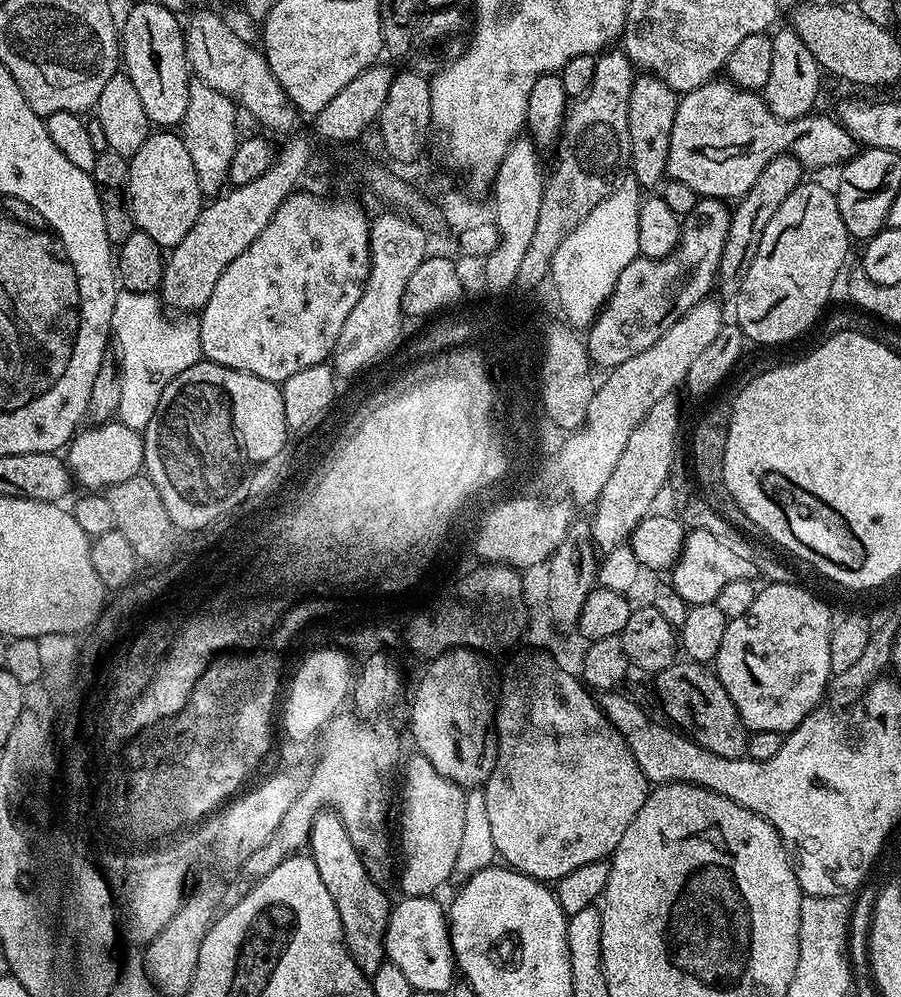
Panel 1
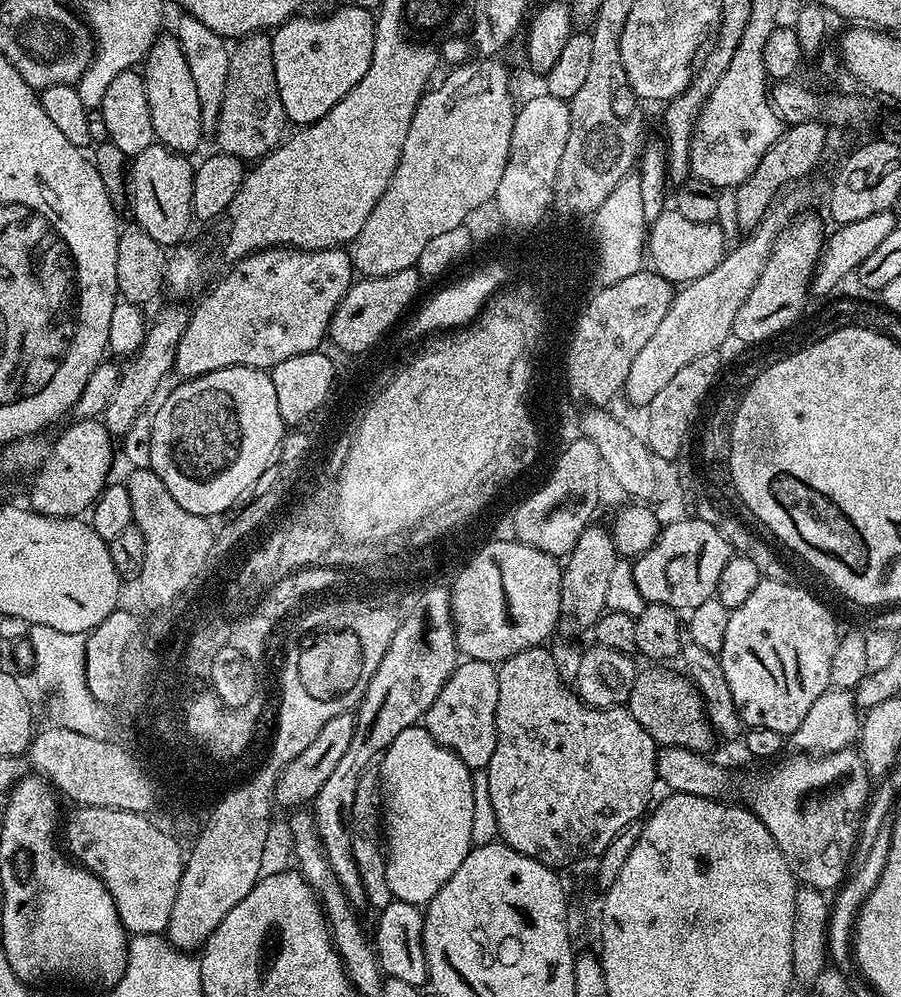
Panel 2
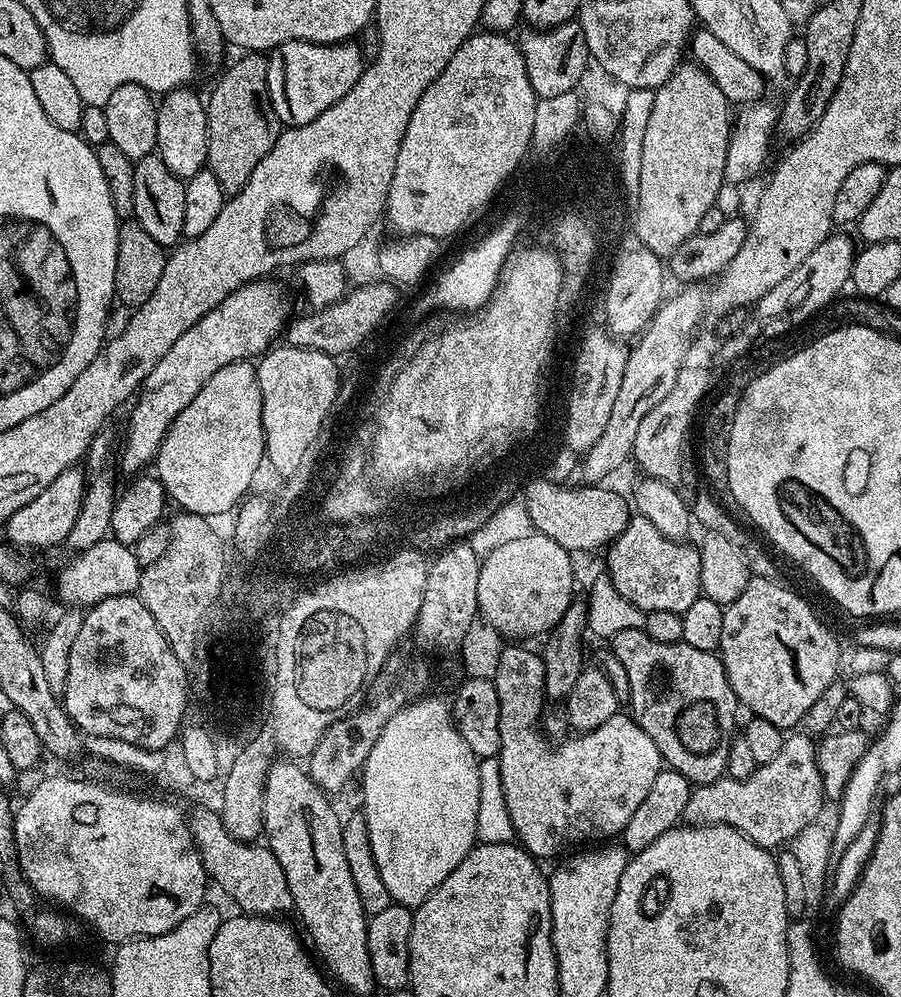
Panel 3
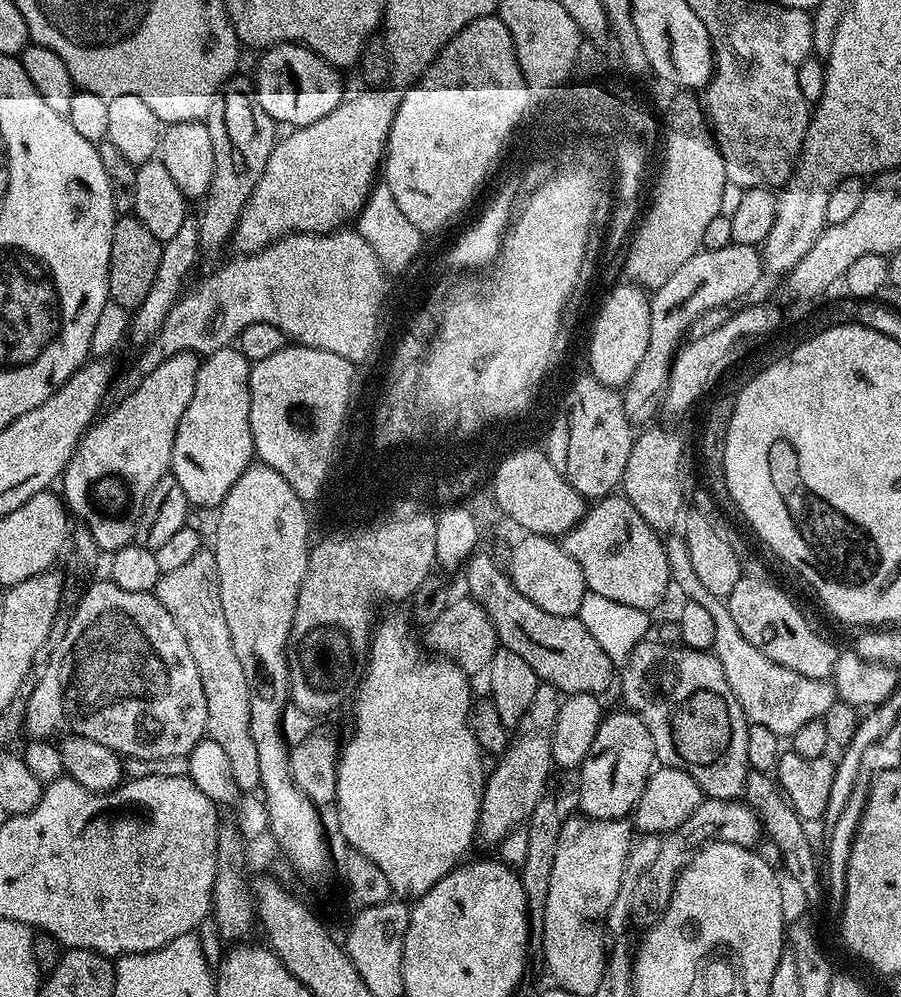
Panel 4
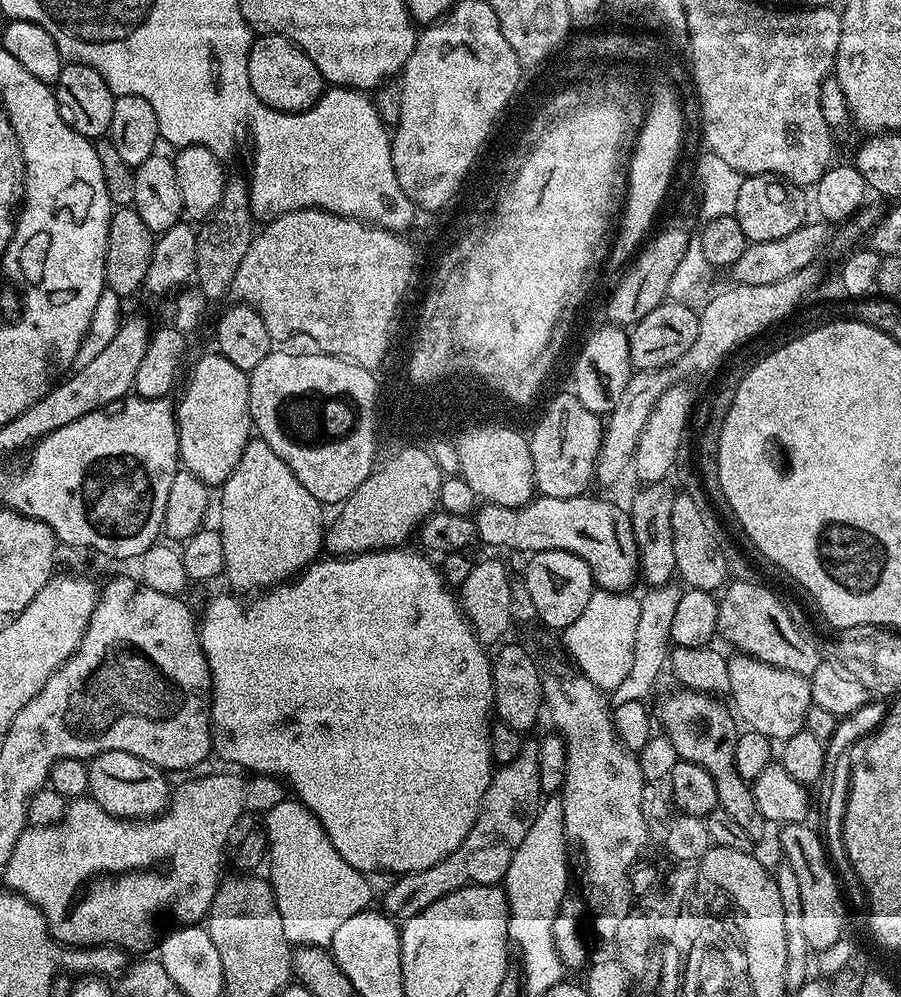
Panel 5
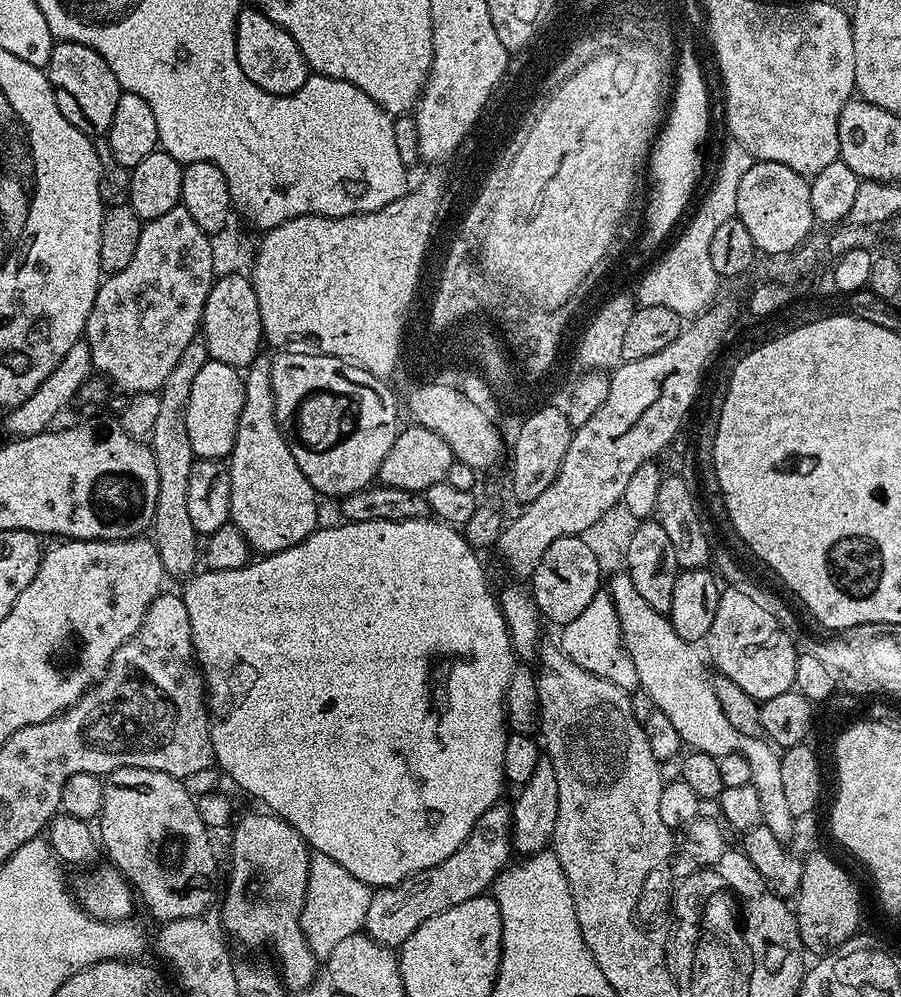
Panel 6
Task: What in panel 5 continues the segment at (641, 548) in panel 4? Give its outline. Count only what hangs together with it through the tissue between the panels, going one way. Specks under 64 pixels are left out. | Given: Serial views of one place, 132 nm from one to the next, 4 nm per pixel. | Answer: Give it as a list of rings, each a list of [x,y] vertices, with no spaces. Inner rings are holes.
[[[593,494],[574,498],[550,498],[537,495],[521,508],[487,502],[475,513],[479,543],[492,548],[517,548],[523,554],[566,550],[578,554],[590,566],[593,581],[606,592],[628,592],[642,572],[640,547],[636,545],[632,517],[608,498],[599,500]]]

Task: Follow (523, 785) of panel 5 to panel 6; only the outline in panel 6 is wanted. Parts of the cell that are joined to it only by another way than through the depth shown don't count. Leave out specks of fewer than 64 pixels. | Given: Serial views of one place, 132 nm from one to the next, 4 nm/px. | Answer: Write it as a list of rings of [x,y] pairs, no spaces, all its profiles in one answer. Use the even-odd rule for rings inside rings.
[[[497,802],[478,822],[474,822],[474,830],[438,866],[430,866],[426,870],[407,876],[400,884],[390,888],[373,891],[370,898],[370,910],[366,910],[363,931],[371,940],[386,945],[393,950],[426,922],[426,918],[434,918],[442,914],[442,910],[450,910],[450,906],[458,906],[458,902],[466,902],[475,896],[485,895],[495,885],[496,877],[504,871],[509,863],[508,854],[513,853],[512,846],[512,810],[504,802]]]

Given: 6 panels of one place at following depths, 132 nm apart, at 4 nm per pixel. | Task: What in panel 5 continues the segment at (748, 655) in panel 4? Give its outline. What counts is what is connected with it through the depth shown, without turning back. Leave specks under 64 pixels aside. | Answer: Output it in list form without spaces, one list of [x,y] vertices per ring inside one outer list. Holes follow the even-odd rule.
[[[743,654],[731,655],[728,664],[731,686],[729,695],[735,715],[743,723],[745,720],[748,723],[745,725],[751,731],[766,734],[773,742],[786,741],[802,731],[808,719],[808,712],[814,706],[812,681],[809,677]]]

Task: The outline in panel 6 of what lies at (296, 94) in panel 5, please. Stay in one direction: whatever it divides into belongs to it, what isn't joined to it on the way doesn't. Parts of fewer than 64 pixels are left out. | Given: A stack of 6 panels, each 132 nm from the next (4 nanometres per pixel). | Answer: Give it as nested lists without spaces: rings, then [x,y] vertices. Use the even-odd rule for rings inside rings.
[[[245,6],[238,14],[236,49],[242,74],[246,74],[246,78],[250,78],[250,82],[254,82],[254,86],[258,86],[264,92],[275,96],[290,96],[301,91],[304,83],[308,81],[310,69],[294,38],[290,38],[284,27],[274,23],[266,13],[255,6]]]

